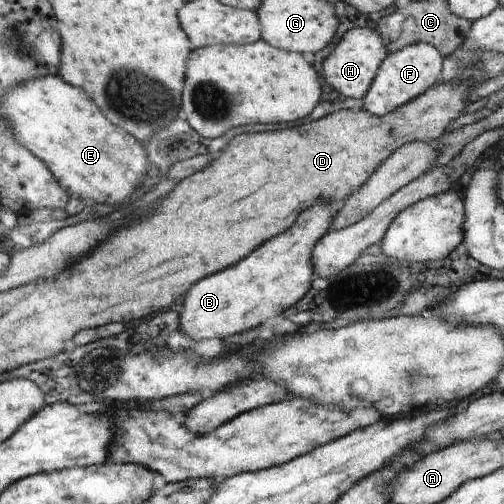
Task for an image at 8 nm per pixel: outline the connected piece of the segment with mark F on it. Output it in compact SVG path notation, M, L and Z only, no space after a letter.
M412 43L400 50L388 53L380 64L378 72L364 95L363 106L376 116L384 116L400 105L414 100L425 90L440 82L444 57L434 46L428 43Z

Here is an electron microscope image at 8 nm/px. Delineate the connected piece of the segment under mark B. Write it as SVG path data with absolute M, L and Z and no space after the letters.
M326 200L300 212L296 222L277 237L255 248L246 258L220 272L196 282L179 308L180 326L194 342L206 338L224 338L244 330L262 328L262 323L279 316L302 300L314 279L312 250L332 224L333 214Z

